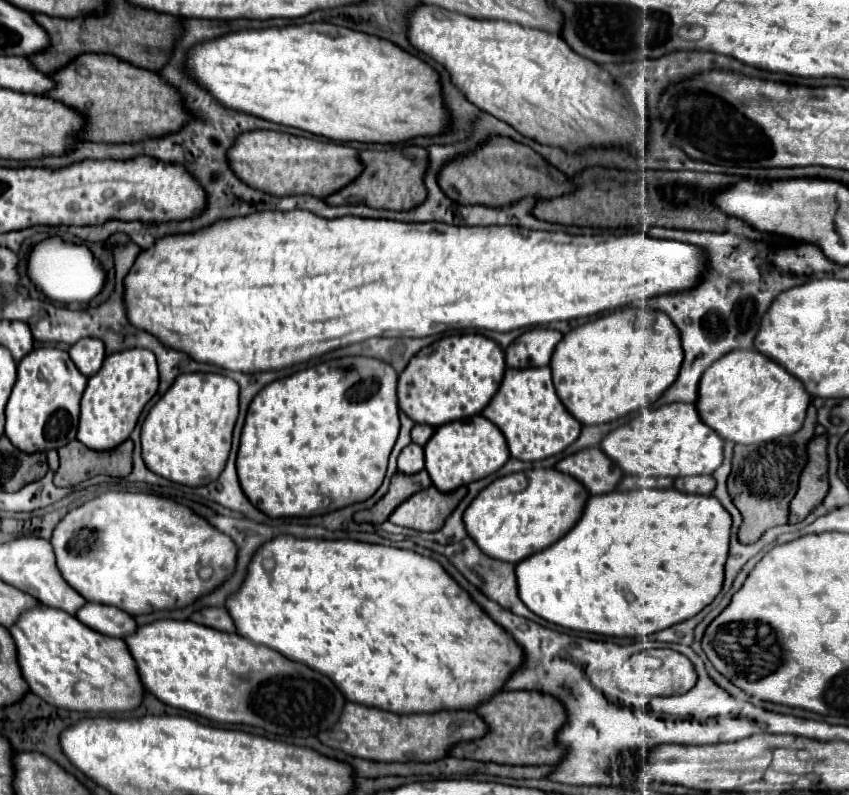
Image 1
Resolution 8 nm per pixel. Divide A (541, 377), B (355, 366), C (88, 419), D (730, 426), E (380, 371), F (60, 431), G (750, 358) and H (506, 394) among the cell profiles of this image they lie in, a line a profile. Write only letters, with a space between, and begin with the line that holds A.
A H
B E
C
D G
F

